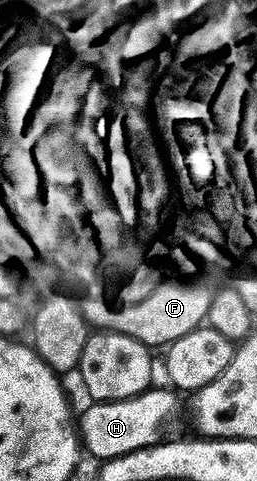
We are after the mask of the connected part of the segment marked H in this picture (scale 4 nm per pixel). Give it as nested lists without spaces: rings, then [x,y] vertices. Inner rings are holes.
[[[150,388],[131,399],[94,401],[87,405],[89,407],[77,420],[78,433],[86,453],[104,462],[131,450],[160,443],[165,434],[163,428],[176,414],[179,402],[172,389],[156,388]]]

